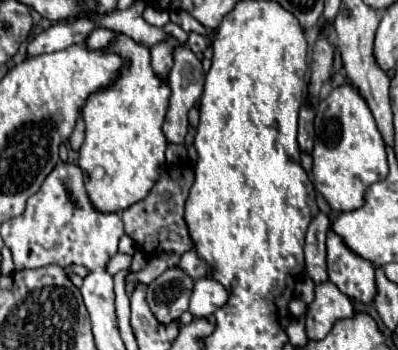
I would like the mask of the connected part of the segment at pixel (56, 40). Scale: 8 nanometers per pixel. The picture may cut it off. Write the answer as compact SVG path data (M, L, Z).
M79 19L79 23L57 23L37 35L27 47L27 59L41 53L55 53L71 43L81 43L95 27L91 27L91 19Z

